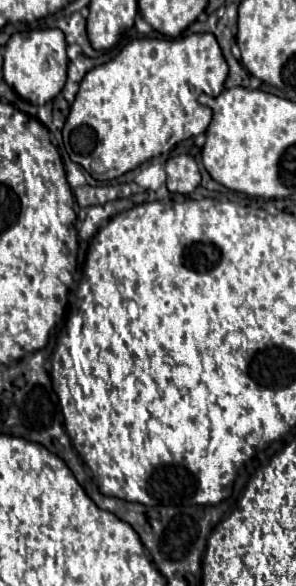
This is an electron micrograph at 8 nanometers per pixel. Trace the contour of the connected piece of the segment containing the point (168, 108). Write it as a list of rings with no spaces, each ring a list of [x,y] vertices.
[[[209,32],[191,34],[183,38],[139,38],[129,42],[119,56],[103,66],[93,68],[79,86],[77,98],[71,106],[71,114],[63,128],[63,142],[73,162],[83,166],[95,180],[113,180],[149,158],[169,152],[177,142],[197,136],[207,130],[213,110],[197,102],[199,94],[219,96],[229,74],[229,66],[217,44],[217,38]]]

